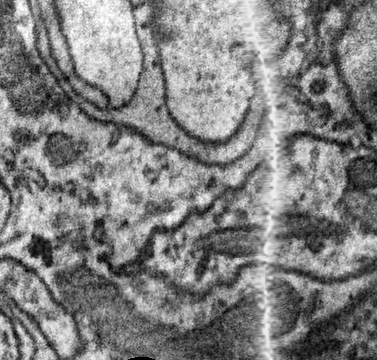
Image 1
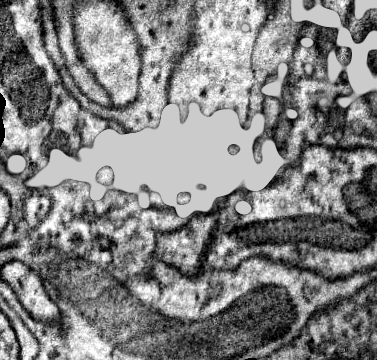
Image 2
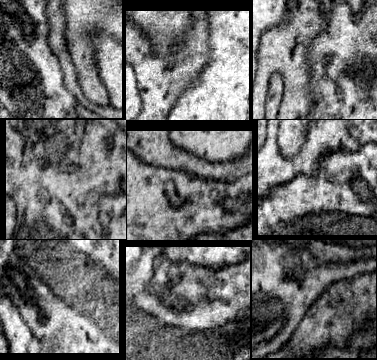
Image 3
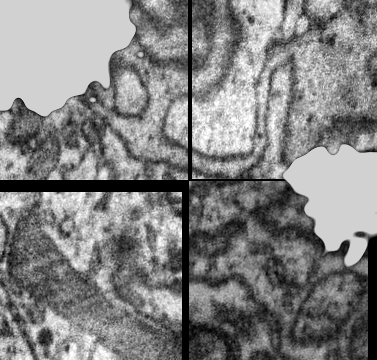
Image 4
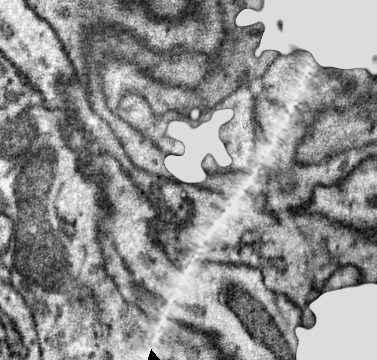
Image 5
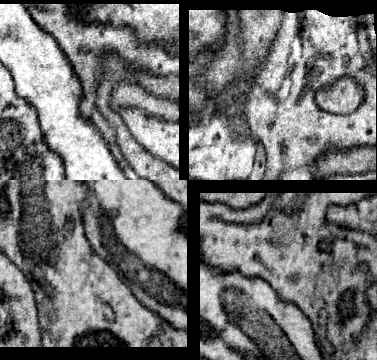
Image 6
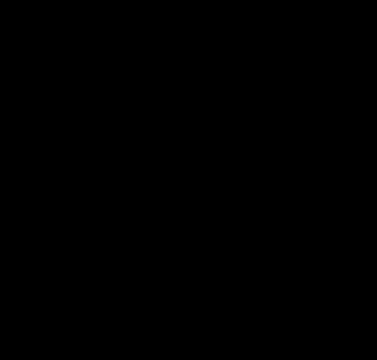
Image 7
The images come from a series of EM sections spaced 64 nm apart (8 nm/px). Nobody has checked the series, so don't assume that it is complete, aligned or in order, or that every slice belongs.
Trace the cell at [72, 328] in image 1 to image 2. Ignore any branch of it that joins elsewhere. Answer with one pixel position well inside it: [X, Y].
[29, 288]

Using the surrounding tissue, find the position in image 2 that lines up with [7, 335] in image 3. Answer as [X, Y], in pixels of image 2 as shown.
[14, 343]

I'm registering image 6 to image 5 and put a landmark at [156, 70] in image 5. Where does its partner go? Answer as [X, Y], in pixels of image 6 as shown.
[148, 70]

